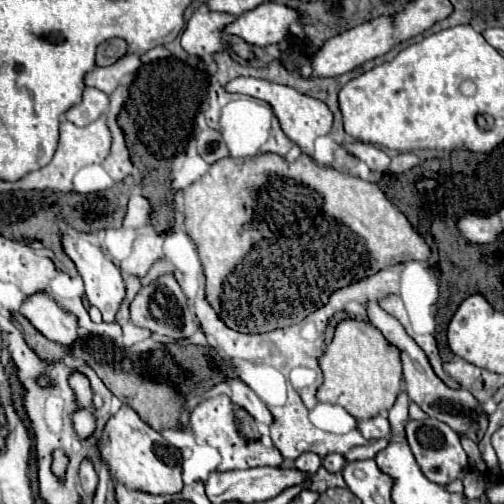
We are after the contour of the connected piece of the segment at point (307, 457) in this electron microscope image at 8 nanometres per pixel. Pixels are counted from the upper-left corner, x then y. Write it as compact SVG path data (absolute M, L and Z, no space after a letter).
M307 452L307 454L301 454L297 460L295 460L295 466L303 472L309 472L309 474L315 474L319 468L321 468L321 458L313 452Z

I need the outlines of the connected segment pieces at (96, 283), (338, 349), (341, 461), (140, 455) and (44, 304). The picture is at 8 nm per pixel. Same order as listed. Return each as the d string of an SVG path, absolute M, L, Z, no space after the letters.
M65 232L63 234L63 248L65 248L67 256L75 262L75 266L85 282L85 294L87 294L89 302L101 310L105 322L115 320L115 314L125 300L125 282L123 282L119 268L103 254L103 250L99 250L99 246L91 244L83 236L73 236L73 234Z
M349 318L341 322L335 330L333 342L327 346L327 352L319 358L319 364L325 380L317 390L317 400L337 404L357 420L367 420L383 410L391 410L403 386L401 350L369 322Z
M329 454L325 460L323 460L323 466L331 472L331 474L339 474L343 468L345 468L345 458L341 454Z
M121 406L121 410L107 422L101 438L101 454L115 470L117 482L123 482L127 488L149 494L177 494L183 490L181 466L175 456L175 448L157 430L143 422L131 406Z
M33 294L23 306L21 314L51 342L63 348L71 348L77 336L77 318L65 312L49 294Z

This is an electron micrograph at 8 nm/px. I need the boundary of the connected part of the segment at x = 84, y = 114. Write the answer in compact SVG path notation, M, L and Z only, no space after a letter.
M87 88L83 92L81 104L67 110L65 118L77 126L85 126L87 122L93 122L109 108L109 96L97 88Z

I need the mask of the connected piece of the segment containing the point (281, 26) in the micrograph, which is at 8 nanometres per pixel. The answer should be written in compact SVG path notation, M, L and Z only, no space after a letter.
M267 2L255 10L249 10L247 14L237 16L237 20L227 26L227 32L247 40L253 46L267 46L289 38L289 26L301 24L301 20L303 16L299 10Z

